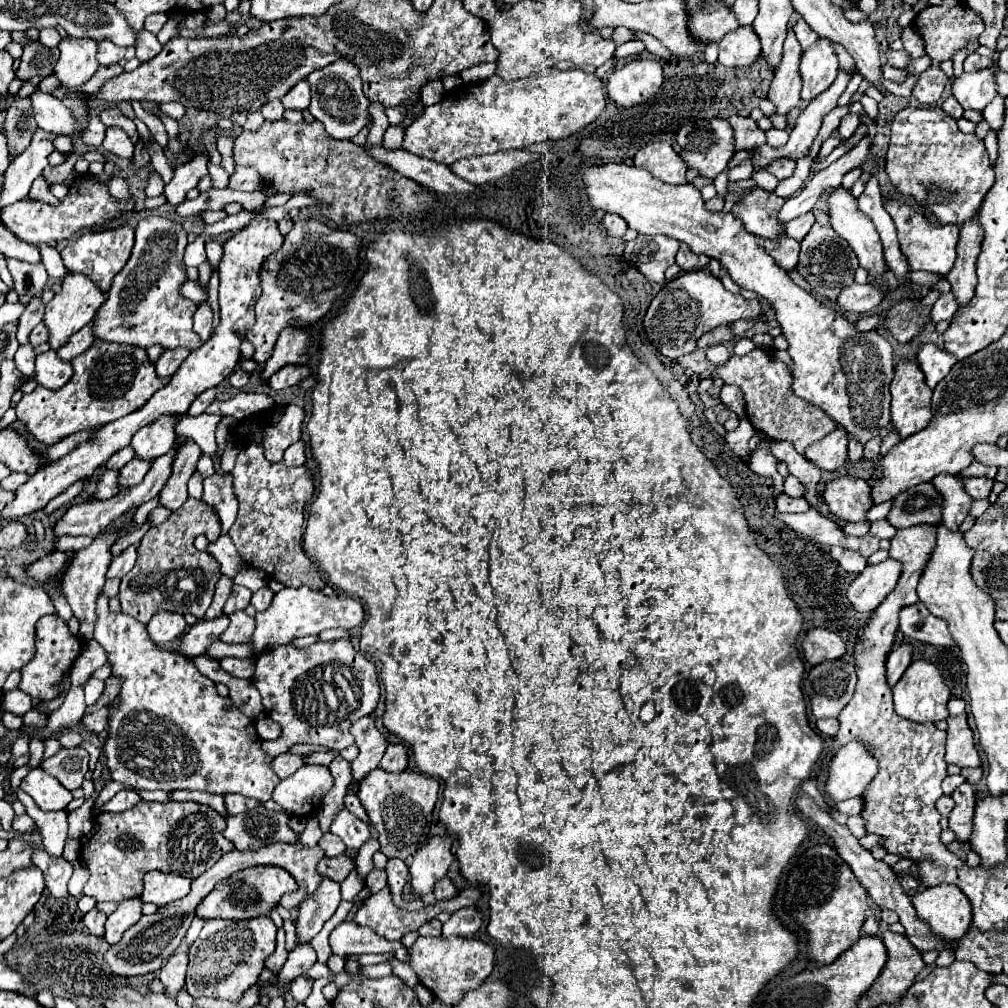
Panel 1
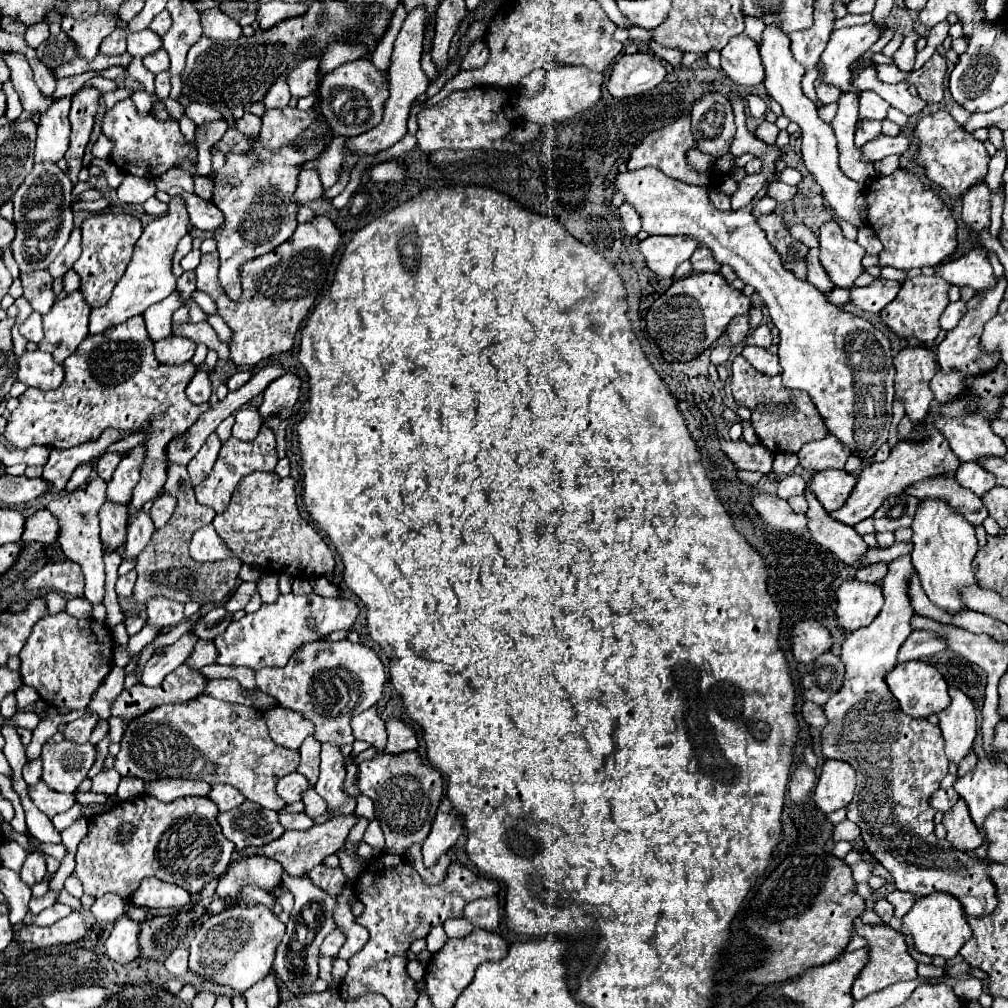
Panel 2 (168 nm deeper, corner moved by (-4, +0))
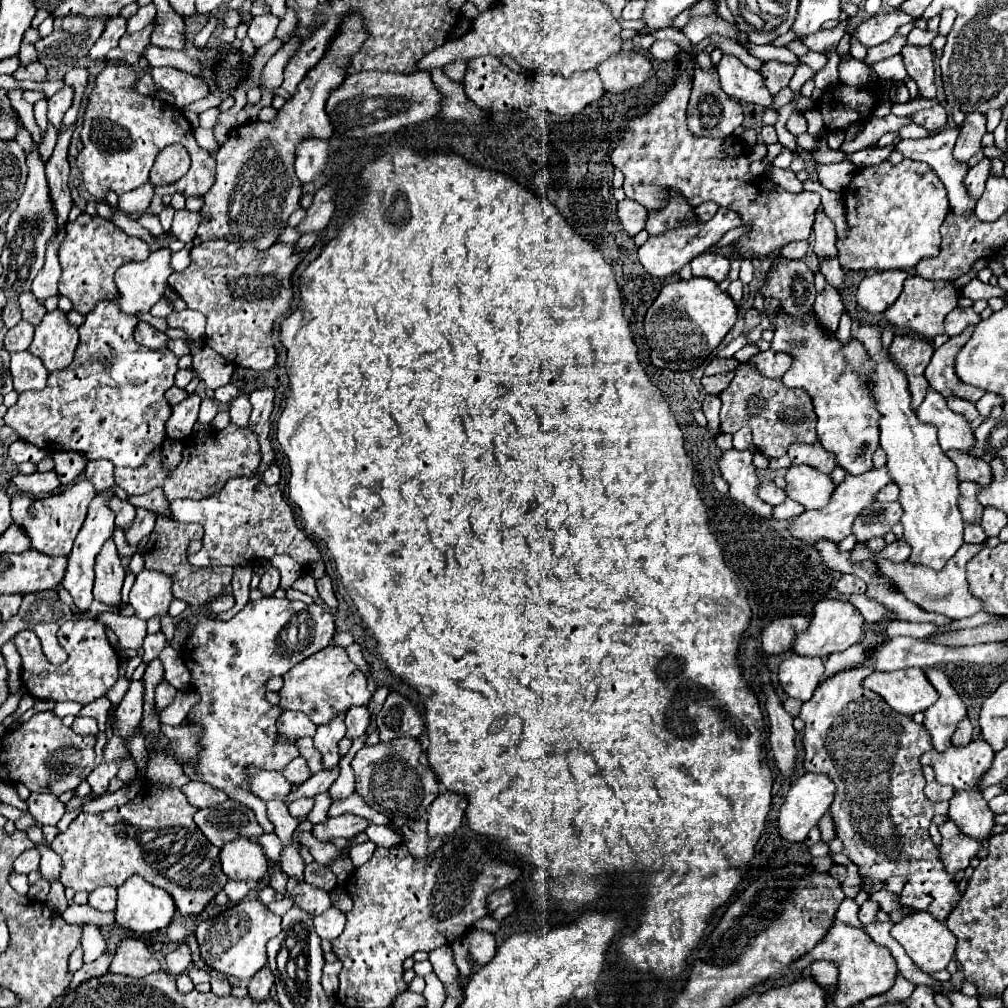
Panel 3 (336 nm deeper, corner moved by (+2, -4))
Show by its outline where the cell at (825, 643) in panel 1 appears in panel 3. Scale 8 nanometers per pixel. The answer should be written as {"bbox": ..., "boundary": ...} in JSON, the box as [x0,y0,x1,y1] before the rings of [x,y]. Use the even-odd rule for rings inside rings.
{"bbox":[762,615,808,655],"boundary":[[[802,615],[780,617],[762,629],[762,649],[766,655],[786,655],[794,643],[794,637],[802,633],[808,619]]]}

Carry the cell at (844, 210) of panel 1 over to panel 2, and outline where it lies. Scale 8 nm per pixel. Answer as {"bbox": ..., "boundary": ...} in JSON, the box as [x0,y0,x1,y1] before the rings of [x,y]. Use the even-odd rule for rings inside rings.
{"bbox":[760,25,868,229],"boundary":[[[766,25],[764,33],[762,33],[762,41],[760,41],[760,57],[762,57],[764,69],[766,69],[766,77],[764,77],[766,93],[774,101],[780,103],[780,107],[784,109],[784,115],[790,121],[796,121],[800,125],[800,129],[802,129],[802,157],[804,157],[804,165],[814,175],[818,185],[822,187],[822,195],[828,201],[832,213],[838,219],[848,221],[856,229],[868,225],[868,203],[864,199],[862,187],[840,171],[836,137],[834,137],[832,125],[824,123],[818,117],[816,105],[802,93],[800,81],[802,81],[804,69],[794,61],[794,57],[790,53],[790,39],[788,39],[788,35],[784,31],[780,31],[780,25]]]}

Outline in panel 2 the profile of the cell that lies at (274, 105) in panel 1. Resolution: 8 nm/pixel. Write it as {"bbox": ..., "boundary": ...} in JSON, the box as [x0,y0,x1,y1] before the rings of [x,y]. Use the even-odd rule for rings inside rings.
{"bbox":[264,75,290,109],"boundary":[[[282,75],[272,87],[270,91],[266,93],[264,97],[264,107],[266,109],[282,109],[286,107],[290,101],[290,91],[288,91],[288,85],[286,85],[286,75]]]}

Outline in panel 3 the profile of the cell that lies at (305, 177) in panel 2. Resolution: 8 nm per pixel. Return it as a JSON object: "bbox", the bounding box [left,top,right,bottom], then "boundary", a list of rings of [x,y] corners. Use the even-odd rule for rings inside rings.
{"bbox":[296,137,328,183],"boundary":[[[306,137],[296,147],[296,175],[302,183],[312,181],[326,163],[328,157],[328,141]]]}

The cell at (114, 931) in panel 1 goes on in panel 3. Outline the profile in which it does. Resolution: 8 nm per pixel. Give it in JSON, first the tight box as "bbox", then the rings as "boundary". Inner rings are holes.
{"bbox":[110,939,160,977],"boundary":[[[126,939],[114,953],[114,961],[110,965],[112,973],[128,975],[128,977],[146,977],[160,969],[158,959],[148,951],[148,947],[138,939]]]}

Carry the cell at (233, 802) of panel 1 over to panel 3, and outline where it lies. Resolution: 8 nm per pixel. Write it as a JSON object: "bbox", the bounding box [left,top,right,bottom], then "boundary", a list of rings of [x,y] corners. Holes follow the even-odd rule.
{"bbox":[180,781,228,809],"boundary":[[[190,781],[190,783],[186,783],[186,787],[180,787],[180,791],[186,795],[188,803],[198,809],[212,807],[212,805],[218,805],[228,799],[224,791],[218,791],[202,781]]]}

